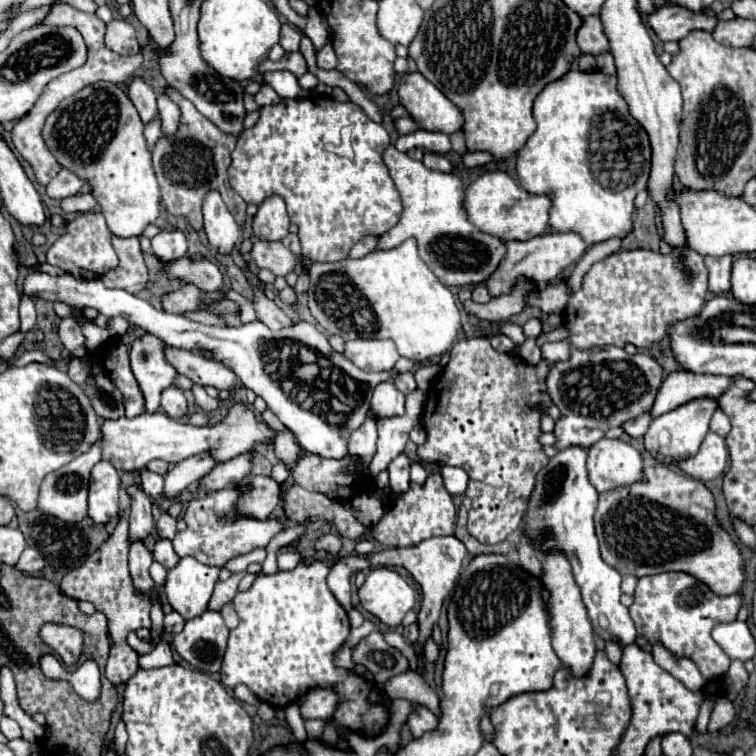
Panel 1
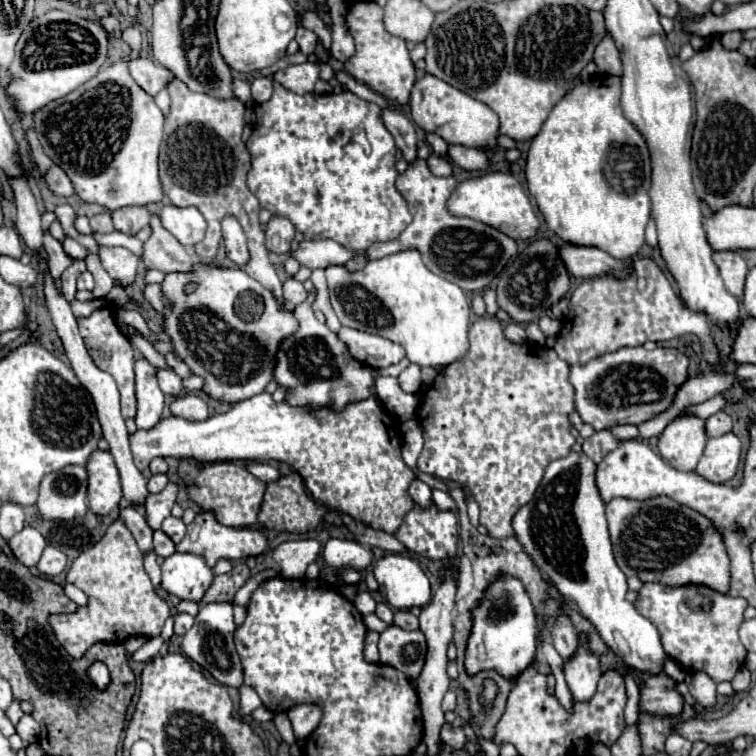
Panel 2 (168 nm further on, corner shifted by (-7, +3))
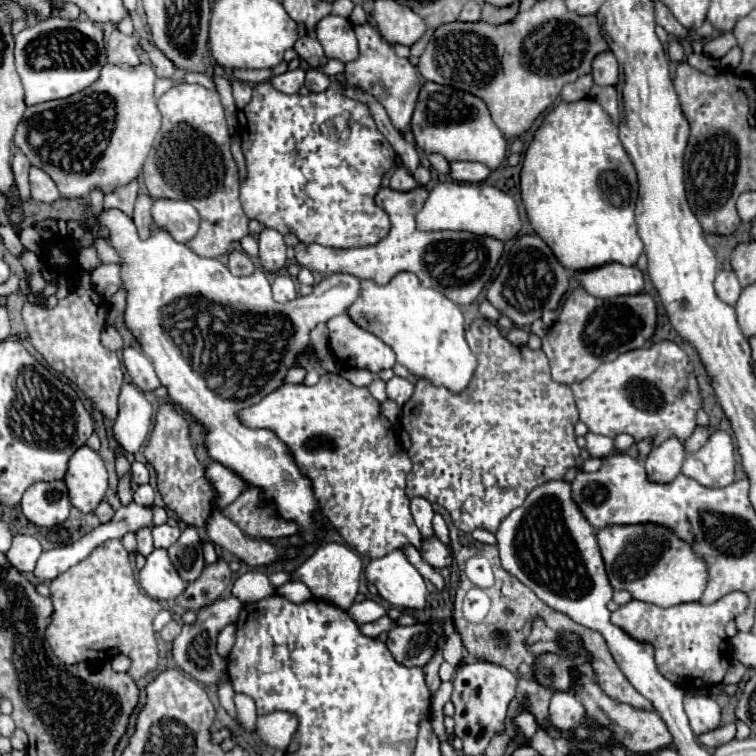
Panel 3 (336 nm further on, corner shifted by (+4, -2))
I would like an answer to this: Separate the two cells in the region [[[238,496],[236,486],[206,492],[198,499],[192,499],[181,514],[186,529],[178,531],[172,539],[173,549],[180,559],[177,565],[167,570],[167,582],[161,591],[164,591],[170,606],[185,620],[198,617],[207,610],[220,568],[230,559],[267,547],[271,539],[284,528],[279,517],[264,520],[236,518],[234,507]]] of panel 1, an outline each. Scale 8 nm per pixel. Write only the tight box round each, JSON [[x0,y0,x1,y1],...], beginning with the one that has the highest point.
[[172,486,283,568],[161,557,220,619]]

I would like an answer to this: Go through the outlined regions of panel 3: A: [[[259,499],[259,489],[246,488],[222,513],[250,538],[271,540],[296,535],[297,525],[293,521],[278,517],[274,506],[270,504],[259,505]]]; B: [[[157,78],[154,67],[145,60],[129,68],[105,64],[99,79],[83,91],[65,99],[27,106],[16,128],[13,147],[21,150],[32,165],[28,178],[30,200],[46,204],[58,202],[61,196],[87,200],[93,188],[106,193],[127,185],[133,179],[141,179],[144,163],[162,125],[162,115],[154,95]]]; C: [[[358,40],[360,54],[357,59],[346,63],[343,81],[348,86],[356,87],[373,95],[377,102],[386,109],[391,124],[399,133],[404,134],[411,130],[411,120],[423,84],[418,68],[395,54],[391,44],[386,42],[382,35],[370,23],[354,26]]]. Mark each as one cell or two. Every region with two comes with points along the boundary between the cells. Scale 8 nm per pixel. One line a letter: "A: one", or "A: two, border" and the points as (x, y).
A: one
B: two, border (32, 166), (38, 166), (53, 181), (61, 195)
C: one

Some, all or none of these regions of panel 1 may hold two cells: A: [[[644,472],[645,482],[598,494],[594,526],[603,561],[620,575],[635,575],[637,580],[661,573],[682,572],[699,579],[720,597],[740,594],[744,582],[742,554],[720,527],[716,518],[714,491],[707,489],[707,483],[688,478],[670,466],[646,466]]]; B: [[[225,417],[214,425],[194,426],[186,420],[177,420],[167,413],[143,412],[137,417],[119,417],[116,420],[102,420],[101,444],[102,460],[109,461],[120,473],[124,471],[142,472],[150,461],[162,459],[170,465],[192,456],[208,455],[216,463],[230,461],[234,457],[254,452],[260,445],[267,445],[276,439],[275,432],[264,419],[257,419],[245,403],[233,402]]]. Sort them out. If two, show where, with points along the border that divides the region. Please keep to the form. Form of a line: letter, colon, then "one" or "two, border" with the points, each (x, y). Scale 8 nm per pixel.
A: one
B: one

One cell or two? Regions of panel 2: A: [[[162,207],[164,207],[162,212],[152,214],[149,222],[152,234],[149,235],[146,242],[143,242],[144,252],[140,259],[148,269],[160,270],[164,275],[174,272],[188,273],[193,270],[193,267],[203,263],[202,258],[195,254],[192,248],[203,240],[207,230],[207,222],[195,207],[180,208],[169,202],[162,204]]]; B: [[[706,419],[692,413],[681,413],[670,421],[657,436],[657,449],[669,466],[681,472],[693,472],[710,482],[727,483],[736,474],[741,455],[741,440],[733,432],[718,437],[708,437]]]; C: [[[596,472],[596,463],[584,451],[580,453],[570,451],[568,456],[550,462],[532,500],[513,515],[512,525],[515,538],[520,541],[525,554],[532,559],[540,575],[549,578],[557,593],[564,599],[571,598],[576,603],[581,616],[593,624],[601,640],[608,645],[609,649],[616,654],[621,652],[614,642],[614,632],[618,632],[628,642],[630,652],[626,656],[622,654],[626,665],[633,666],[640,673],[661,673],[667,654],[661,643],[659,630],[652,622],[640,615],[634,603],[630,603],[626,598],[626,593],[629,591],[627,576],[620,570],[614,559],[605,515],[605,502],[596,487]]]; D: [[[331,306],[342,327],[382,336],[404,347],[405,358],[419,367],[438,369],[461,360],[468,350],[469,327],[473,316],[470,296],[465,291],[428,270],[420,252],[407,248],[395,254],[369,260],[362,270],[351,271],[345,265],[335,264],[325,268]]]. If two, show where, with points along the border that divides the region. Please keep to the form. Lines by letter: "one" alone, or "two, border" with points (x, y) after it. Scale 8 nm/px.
A: two, border (158, 213), (161, 225), (179, 243), (191, 249)
B: two, border (709, 437), (695, 465), (695, 470)
C: one
D: one

